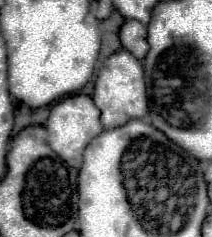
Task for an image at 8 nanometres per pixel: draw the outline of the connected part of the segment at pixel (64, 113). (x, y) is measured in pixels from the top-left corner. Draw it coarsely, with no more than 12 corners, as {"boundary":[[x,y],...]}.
{"boundary":[[88,95],[50,109],[48,145],[74,169],[104,131]]}

